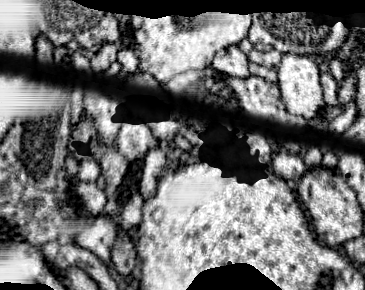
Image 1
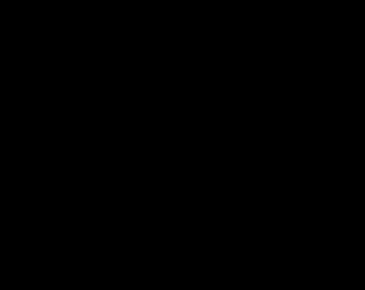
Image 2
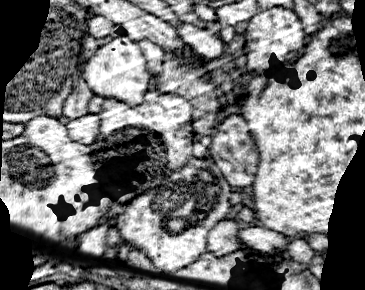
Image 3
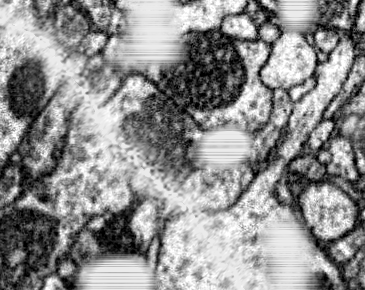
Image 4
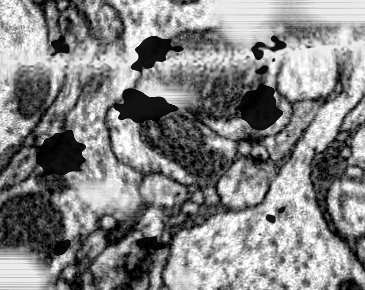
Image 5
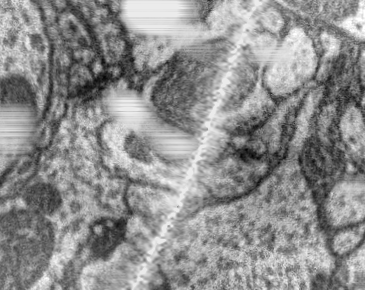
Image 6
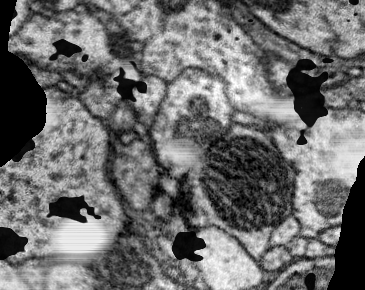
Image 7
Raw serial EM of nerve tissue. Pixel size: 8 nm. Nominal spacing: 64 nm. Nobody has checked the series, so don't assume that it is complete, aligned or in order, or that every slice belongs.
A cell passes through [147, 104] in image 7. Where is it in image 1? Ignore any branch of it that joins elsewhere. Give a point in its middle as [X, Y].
[134, 140]

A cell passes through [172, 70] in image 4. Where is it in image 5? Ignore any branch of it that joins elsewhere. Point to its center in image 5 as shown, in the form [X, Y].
[227, 78]

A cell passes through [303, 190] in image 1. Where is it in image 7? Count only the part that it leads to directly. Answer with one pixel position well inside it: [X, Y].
[70, 284]

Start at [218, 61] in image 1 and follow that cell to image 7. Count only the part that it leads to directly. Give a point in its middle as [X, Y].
[281, 235]

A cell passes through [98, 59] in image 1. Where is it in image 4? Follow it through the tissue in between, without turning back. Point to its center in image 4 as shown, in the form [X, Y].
[94, 44]

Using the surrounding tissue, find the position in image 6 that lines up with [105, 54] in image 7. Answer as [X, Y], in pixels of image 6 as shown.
[116, 258]

